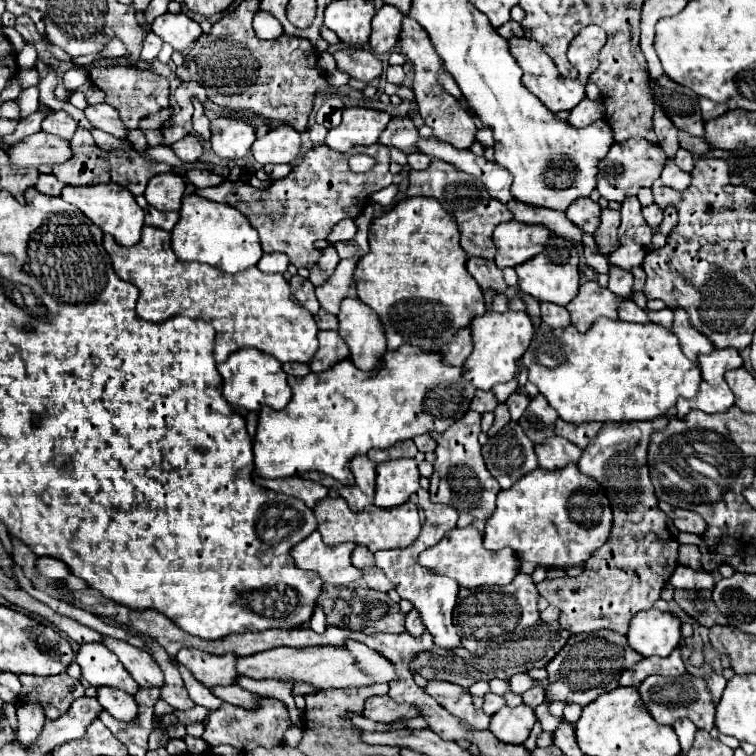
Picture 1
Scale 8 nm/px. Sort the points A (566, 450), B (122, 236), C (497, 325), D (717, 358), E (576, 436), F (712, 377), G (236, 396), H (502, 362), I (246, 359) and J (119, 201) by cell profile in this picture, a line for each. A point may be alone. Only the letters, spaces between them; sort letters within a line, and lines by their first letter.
A
B J
C H
D F
E
G I

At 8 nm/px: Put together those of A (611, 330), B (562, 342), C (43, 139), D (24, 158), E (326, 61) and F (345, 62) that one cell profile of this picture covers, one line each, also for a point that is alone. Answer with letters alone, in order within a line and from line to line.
A B
C D
E
F

